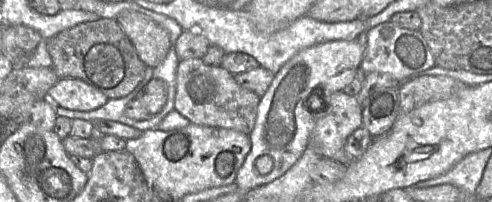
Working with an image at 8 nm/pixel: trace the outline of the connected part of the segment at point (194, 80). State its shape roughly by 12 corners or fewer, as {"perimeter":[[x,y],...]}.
{"perimeter":[[179,61],[174,107],[249,135],[257,94],[221,65]]}

